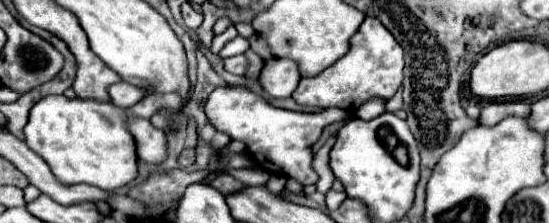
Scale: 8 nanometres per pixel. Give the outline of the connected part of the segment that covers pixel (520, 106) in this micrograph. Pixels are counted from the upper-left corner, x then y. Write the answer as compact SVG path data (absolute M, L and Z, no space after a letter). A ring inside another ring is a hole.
M501 101L501 103L489 103L487 107L483 107L479 123L481 125L495 125L501 119L509 117L509 115L519 115L519 117L527 117L531 113L531 103L527 101Z

